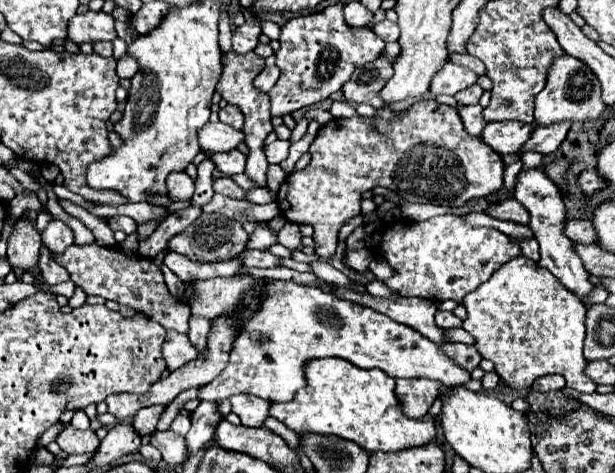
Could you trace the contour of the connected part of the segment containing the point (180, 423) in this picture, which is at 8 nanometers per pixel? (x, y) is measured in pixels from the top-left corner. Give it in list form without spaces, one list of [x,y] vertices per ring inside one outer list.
[[[178,414],[178,416],[172,420],[170,430],[174,430],[174,432],[178,432],[178,434],[184,436],[184,434],[190,430],[190,418],[184,416],[184,414]]]

